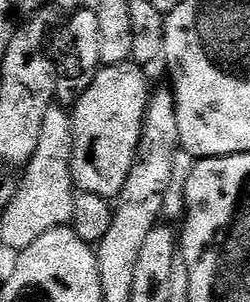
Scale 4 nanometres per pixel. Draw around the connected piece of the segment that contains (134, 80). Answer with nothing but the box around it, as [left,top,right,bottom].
[72,61,152,200]

